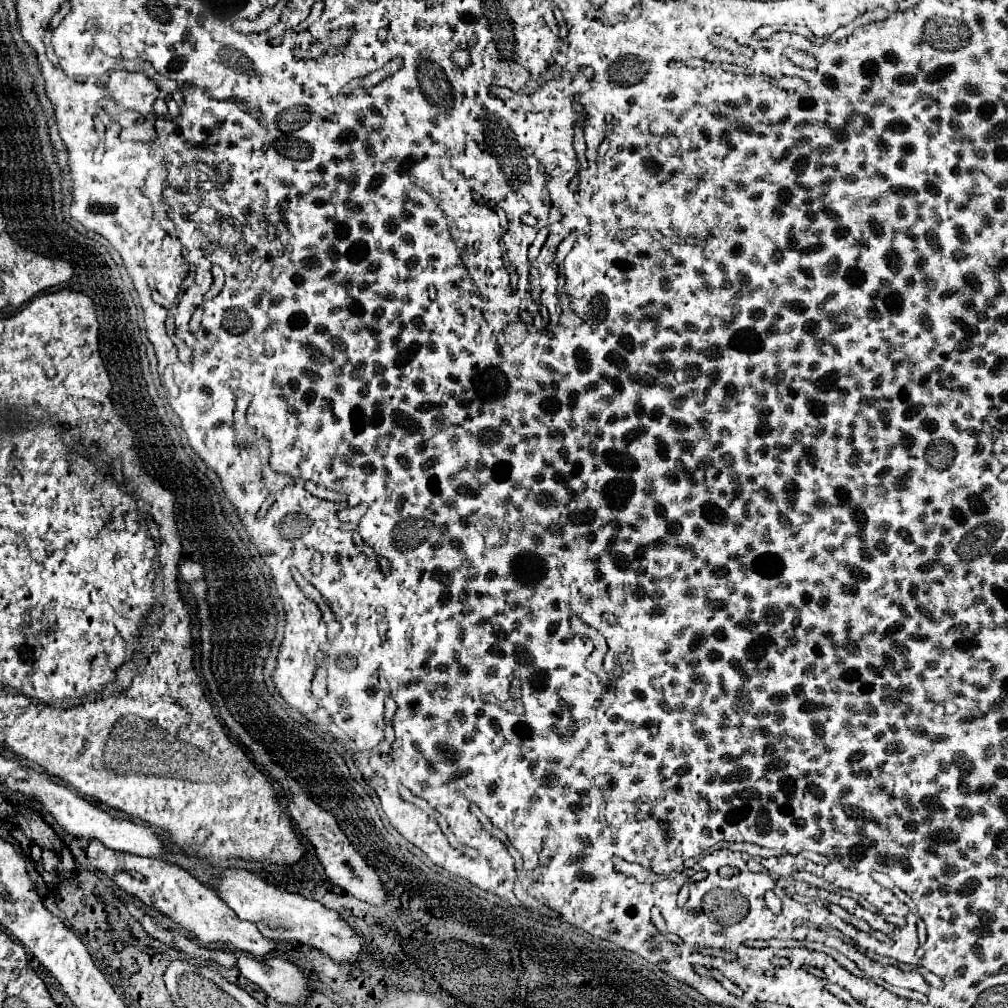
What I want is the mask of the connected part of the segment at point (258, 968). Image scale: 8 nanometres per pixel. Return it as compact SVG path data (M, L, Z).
M241 955L237 957L237 969L269 997L281 1003L301 1005L309 997L307 979L283 957L255 959L251 955Z

